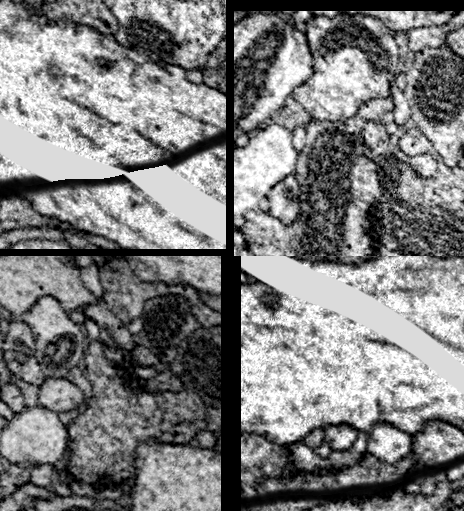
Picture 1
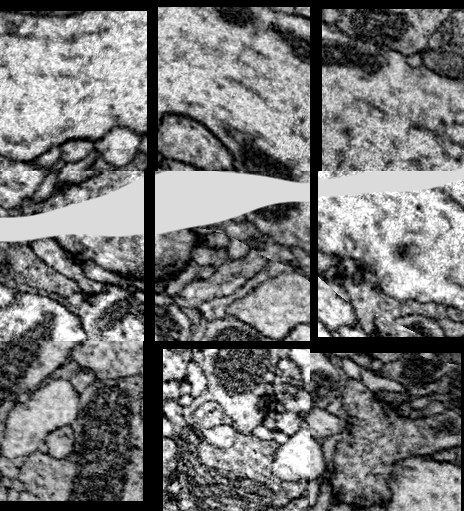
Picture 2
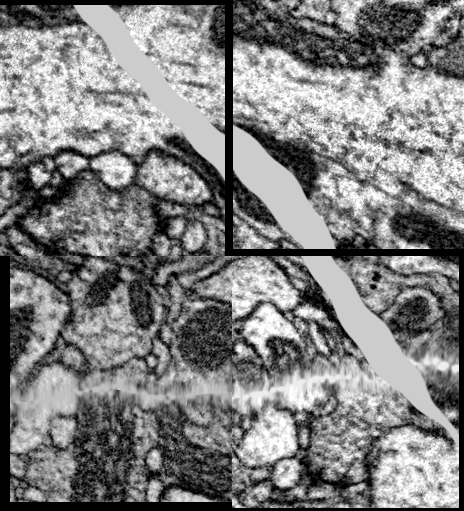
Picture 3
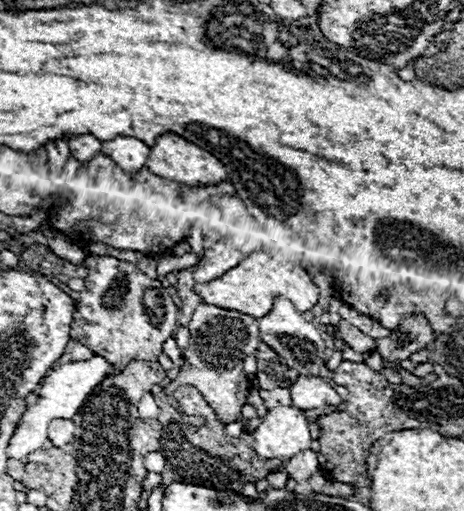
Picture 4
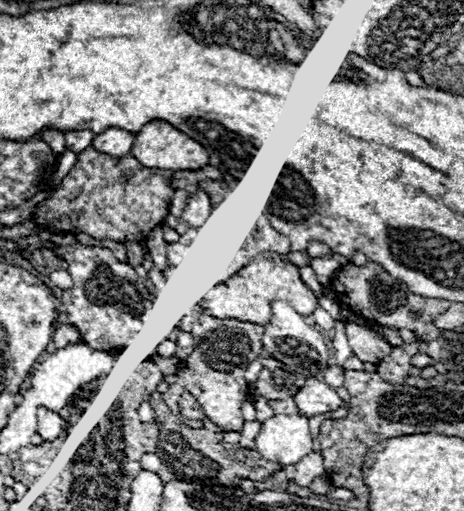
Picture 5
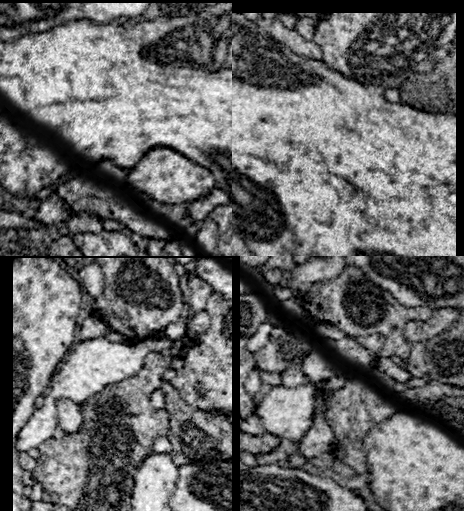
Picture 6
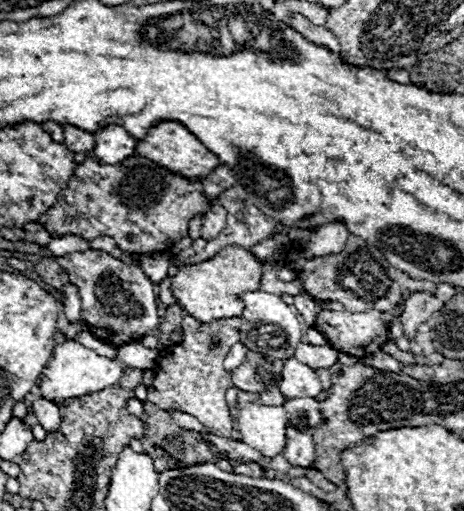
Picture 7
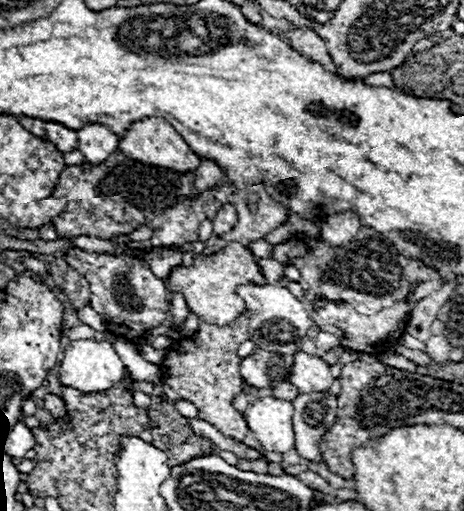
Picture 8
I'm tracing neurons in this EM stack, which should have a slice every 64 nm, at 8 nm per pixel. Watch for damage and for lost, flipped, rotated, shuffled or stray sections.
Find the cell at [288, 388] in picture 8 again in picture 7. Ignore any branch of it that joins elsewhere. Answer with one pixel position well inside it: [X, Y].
[273, 396]

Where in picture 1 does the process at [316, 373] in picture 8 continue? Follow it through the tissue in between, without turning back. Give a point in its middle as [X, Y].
[58, 395]

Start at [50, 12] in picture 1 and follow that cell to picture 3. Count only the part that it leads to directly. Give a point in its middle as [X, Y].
[317, 4]

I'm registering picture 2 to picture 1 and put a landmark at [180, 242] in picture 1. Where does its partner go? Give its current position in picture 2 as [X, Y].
[428, 257]

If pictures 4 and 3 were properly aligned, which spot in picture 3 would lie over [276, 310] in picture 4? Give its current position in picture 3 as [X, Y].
[252, 309]

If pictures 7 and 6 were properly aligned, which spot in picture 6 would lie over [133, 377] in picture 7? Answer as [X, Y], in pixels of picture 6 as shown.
[153, 367]

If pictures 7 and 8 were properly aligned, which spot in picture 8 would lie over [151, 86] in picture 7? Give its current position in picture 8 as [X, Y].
[138, 89]

